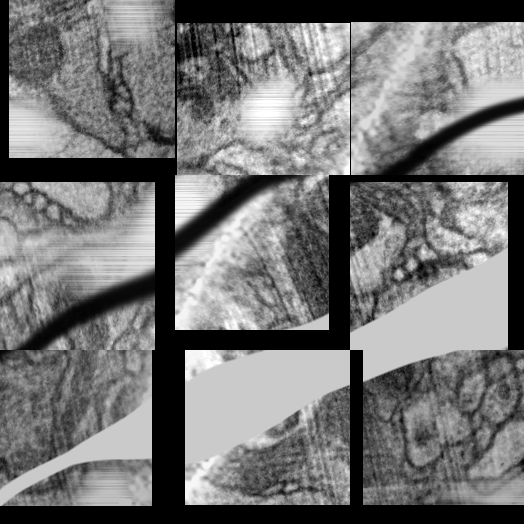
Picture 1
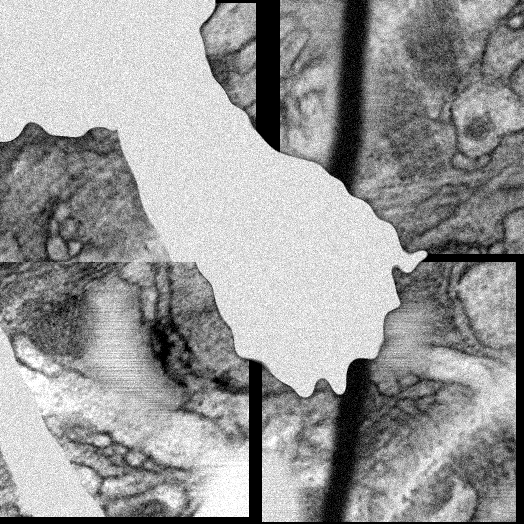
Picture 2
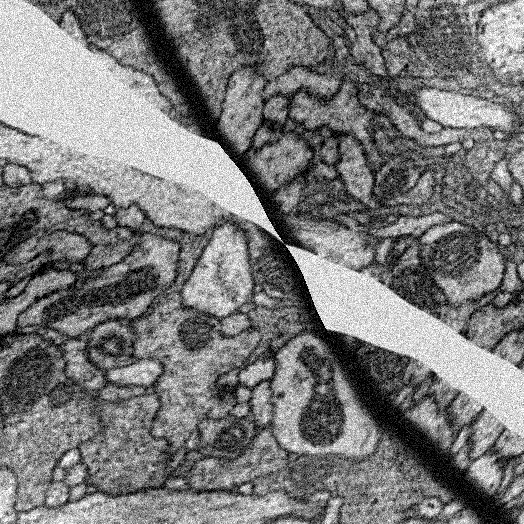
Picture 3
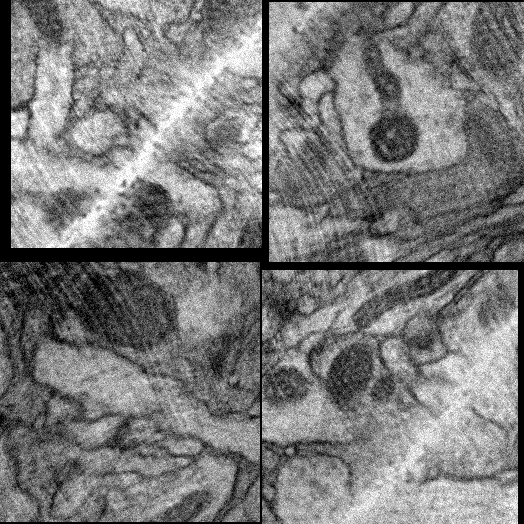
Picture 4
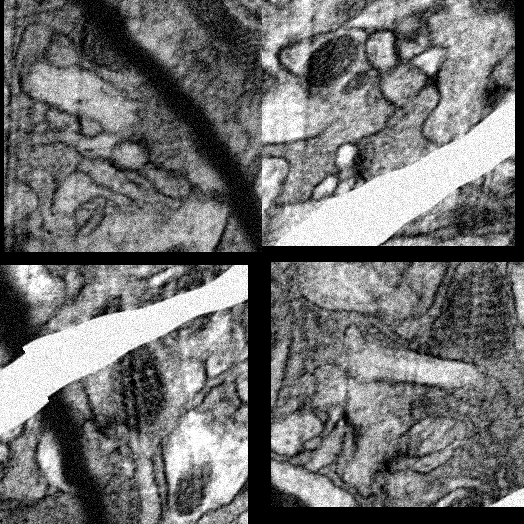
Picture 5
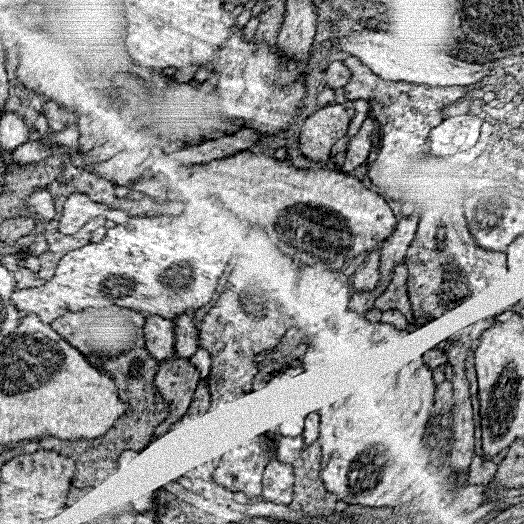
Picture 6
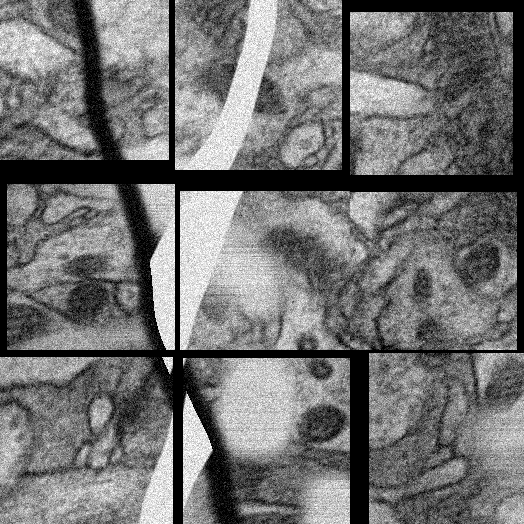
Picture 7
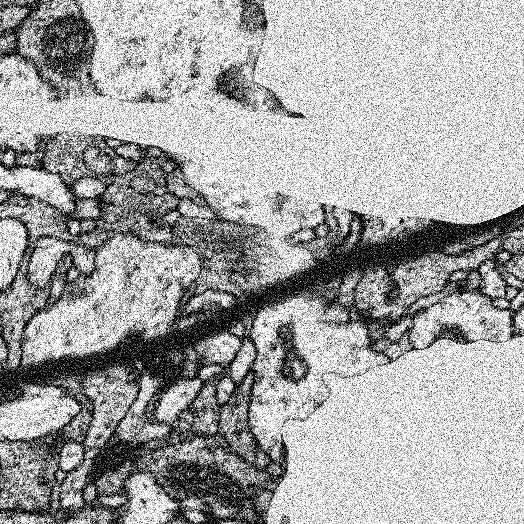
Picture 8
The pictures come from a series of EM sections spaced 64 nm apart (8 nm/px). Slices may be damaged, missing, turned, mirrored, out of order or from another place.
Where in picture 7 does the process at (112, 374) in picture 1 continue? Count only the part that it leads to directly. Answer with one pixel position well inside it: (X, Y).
(210, 320)

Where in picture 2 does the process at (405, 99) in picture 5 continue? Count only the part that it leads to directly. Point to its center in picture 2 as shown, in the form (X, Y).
(96, 146)

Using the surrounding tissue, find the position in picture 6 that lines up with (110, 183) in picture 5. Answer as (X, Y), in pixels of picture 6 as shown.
(109, 203)

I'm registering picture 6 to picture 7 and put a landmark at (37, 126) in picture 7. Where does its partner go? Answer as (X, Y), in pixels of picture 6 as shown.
(65, 150)

